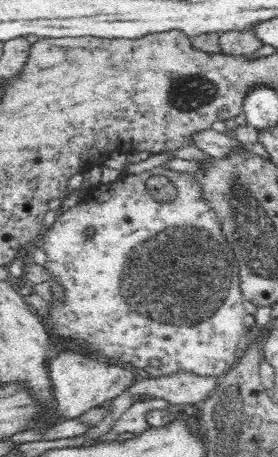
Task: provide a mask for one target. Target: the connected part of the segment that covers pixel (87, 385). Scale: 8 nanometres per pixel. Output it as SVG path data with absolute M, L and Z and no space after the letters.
M57 350L49 358L47 367L49 376L51 376L57 414L59 414L59 417L55 418L55 422L60 423L68 418L77 418L86 410L120 396L137 378L135 371L131 368L118 367L111 361L99 362L72 352L72 350Z

